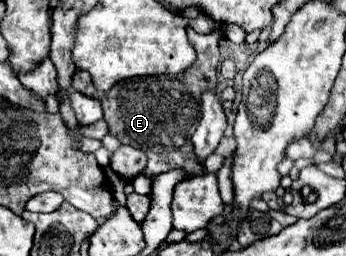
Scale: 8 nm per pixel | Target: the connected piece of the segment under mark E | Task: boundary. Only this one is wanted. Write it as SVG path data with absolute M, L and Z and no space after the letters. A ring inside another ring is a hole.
M191 27L186 28L187 37L196 49L196 65L190 67L186 73L168 77L134 77L116 83L110 91L100 93L94 89L91 76L87 71L78 70L72 87L84 95L96 97L102 103L104 109L104 121L108 123L108 129L112 135L116 135L124 145L132 145L136 149L146 149L148 155L148 167L144 169L144 175L154 177L172 169L186 169L192 175L202 175L204 167L196 163L194 151L192 151L192 133L198 127L200 119L200 99L204 91L216 91L217 67L219 65L220 51L219 37L224 35L222 29L215 29L208 34L197 33Z

